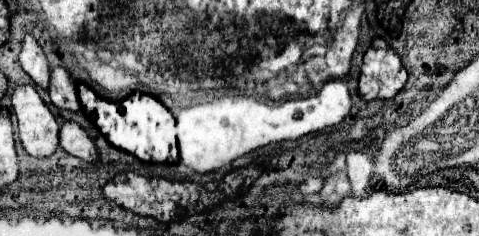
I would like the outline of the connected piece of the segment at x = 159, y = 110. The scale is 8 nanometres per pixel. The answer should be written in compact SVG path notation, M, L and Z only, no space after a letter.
M78 84L78 96L82 102L84 112L92 118L98 126L102 136L116 148L138 156L142 162L154 164L176 164L178 156L178 142L176 142L176 120L170 110L156 100L154 96L134 92L122 102L110 102L94 94L86 84Z

